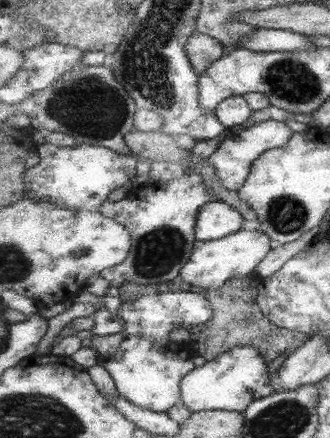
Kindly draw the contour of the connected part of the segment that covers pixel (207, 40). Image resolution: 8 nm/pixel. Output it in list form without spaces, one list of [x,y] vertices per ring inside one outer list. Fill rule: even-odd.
[[[198,31],[189,37],[185,50],[199,75],[204,75],[216,60],[228,53],[221,40]]]

